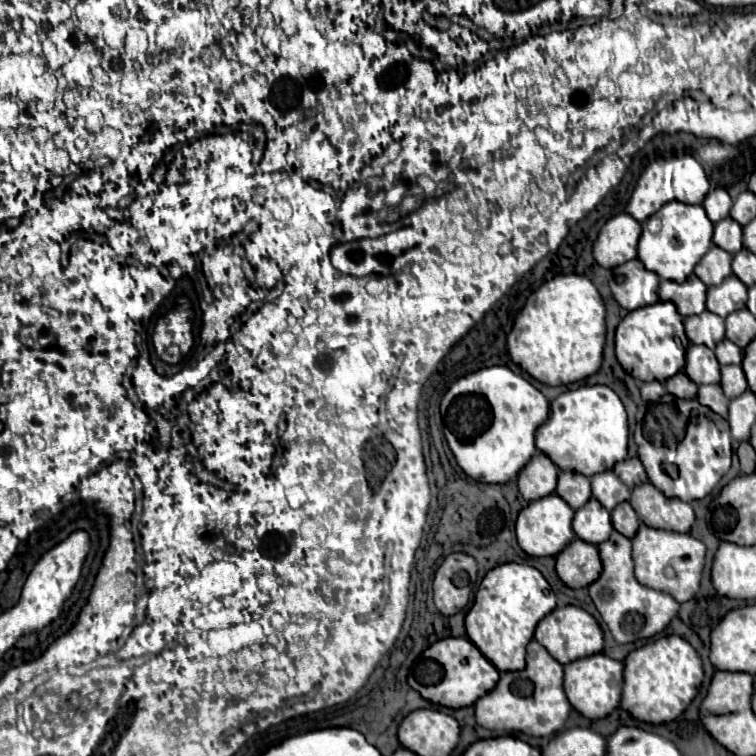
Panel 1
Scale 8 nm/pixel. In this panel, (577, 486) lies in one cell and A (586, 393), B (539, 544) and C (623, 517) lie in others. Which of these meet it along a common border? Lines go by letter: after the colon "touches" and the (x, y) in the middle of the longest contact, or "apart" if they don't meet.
A: touches (575, 471)
B: touches (565, 501)
C: apart

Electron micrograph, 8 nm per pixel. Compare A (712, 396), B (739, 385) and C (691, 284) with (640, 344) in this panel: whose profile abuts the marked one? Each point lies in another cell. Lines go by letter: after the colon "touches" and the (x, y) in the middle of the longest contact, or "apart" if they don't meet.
A: apart
B: apart
C: touches (675, 306)

